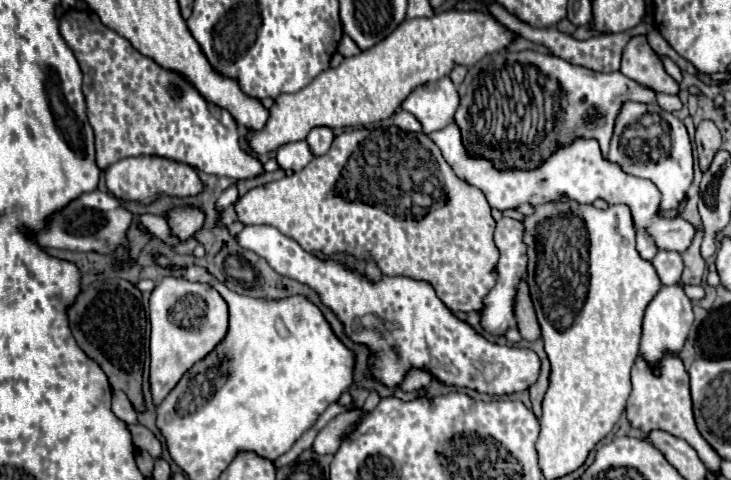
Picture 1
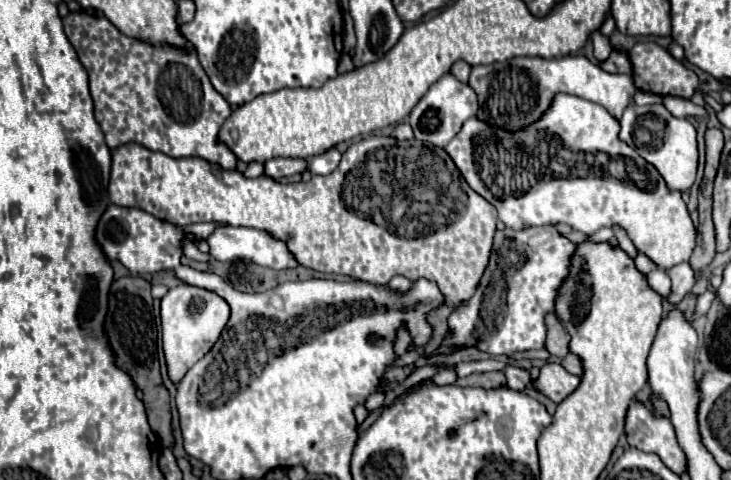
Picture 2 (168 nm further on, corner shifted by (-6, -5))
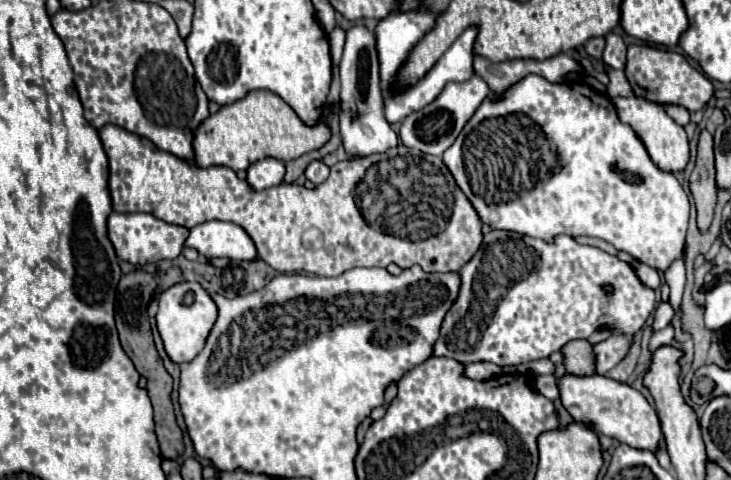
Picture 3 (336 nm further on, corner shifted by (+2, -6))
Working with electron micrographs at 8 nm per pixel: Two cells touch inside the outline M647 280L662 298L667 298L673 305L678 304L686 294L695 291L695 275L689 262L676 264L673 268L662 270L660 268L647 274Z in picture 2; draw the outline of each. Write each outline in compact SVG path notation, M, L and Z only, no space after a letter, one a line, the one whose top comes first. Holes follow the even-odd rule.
M689 262L676 264L673 268L665 270L666 274L671 280L671 294L667 298L673 305L678 304L686 294L695 291L694 286L697 287L695 282L695 275Z
M657 268L651 271L651 273L647 274L647 280L650 287L652 287L654 291L657 291L659 295L662 295L662 298L670 297L671 280L665 270Z

